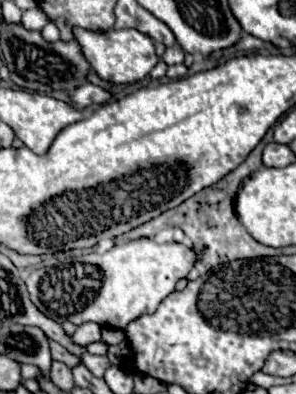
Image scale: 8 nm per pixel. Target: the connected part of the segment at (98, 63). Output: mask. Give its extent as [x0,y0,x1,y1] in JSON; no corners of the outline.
[74,28,158,84]

